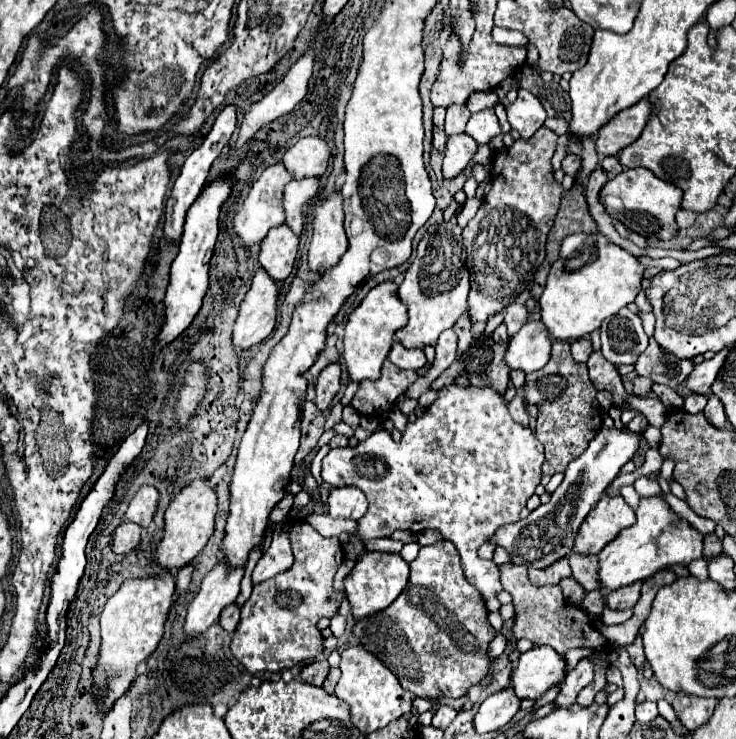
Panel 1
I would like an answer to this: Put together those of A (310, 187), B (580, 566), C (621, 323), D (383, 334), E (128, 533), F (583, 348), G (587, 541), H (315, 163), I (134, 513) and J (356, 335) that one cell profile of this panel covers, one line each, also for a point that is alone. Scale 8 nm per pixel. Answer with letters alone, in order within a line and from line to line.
A
B
C
D J
E
F
G
H
I

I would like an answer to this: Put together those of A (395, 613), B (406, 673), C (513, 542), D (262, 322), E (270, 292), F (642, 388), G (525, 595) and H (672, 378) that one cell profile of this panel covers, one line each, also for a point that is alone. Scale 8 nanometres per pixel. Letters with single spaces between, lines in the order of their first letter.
A B
C
D E
F
G
H

